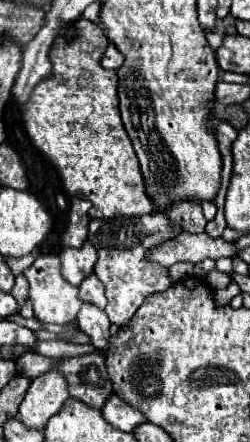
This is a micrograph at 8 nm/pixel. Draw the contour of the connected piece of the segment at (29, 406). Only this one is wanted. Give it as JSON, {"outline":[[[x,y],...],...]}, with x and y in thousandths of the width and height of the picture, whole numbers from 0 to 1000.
{"outline":[[[196,837],[132,855],[108,896],[76,923],[76,950],[108,964],[180,964],[276,900],[268,860],[236,837]]]}

